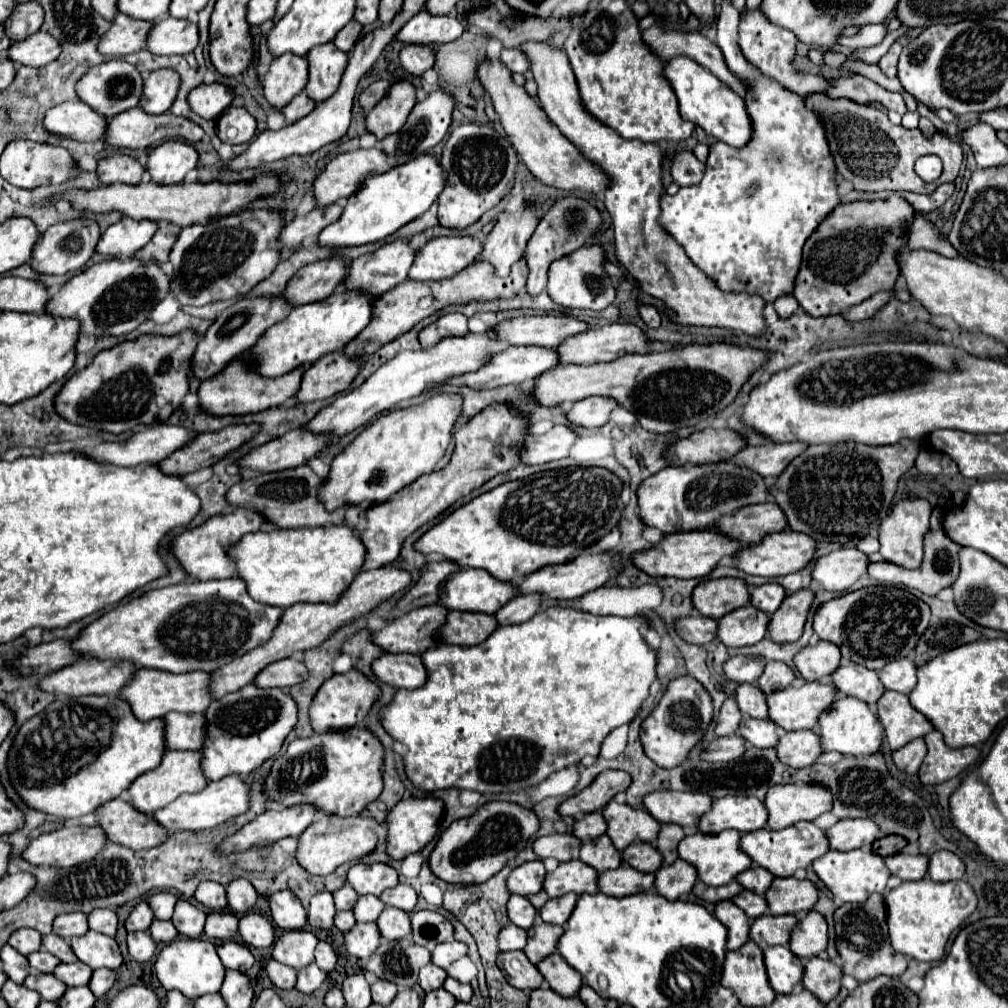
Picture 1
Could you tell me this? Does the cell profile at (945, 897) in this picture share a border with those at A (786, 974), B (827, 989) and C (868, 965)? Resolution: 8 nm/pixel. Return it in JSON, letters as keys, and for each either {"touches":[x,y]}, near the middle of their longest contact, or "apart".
{"A":"apart","B":"apart","C":{"touches":[889,936]}}

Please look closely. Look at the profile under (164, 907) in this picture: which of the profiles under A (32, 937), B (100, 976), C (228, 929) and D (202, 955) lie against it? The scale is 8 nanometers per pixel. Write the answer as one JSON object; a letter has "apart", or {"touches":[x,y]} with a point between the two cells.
{"A":"apart","B":"apart","C":"apart","D":"apart"}

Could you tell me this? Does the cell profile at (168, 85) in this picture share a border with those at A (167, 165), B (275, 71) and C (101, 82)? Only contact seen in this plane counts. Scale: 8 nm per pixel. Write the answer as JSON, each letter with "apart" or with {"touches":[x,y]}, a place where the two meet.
{"A":"apart","B":"apart","C":{"touches":[140,93]}}

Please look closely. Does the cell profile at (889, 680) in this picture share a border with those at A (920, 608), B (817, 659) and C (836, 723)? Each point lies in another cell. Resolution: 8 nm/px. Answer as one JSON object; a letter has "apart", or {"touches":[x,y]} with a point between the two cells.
{"A":{"touches":[894,660]},"B":"apart","C":"apart"}

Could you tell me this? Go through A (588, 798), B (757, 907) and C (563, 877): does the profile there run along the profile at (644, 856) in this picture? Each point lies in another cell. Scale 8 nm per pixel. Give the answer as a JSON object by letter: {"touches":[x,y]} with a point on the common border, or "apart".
{"A":"apart","B":"apart","C":"apart"}

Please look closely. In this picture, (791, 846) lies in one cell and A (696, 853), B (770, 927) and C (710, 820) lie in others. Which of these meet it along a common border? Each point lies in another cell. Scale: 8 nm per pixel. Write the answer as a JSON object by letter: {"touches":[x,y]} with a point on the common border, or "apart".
{"A":{"touches":[743,850]},"B":"apart","C":{"touches":[753,830]}}

